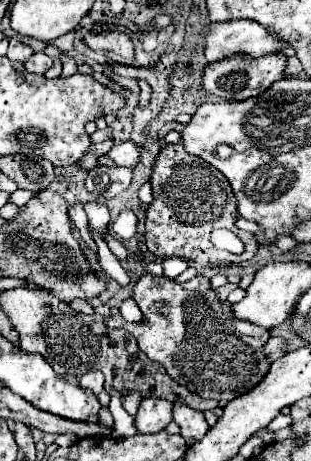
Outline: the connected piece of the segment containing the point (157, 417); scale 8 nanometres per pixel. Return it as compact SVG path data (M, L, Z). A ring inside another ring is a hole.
M143 399L135 415L137 433L157 433L173 421L171 401L167 399Z

